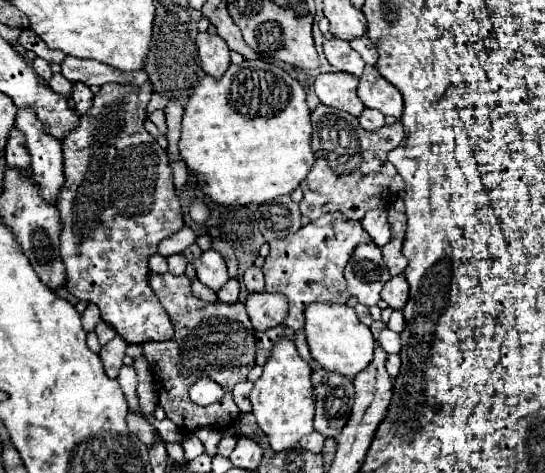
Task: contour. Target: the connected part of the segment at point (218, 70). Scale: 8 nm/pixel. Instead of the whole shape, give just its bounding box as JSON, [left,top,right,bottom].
[196,32,230,78]

